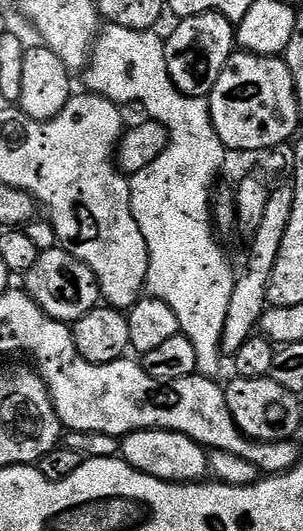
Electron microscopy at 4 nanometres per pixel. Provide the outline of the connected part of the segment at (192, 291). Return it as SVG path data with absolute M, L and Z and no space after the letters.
M108 23L103 28L95 44L89 68L83 76L86 84L84 87L90 93L109 98L120 106L143 106L152 121L163 124L168 130L168 148L147 168L129 178L131 212L135 216L135 224L139 224L139 232L143 232L143 240L147 240L149 253L145 289L148 297L163 300L163 304L168 304L171 312L175 312L181 333L187 340L191 340L195 348L197 373L204 378L216 379L221 370L221 337L227 334L230 325L227 307L231 305L231 292L237 283L235 270L229 267L229 258L225 255L224 248L217 243L218 235L213 220L215 190L212 190L212 186L217 182L217 173L225 166L227 151L219 140L219 132L215 132L209 99L188 97L175 88L167 70L164 37L158 36L158 31L123 28L113 23Z

